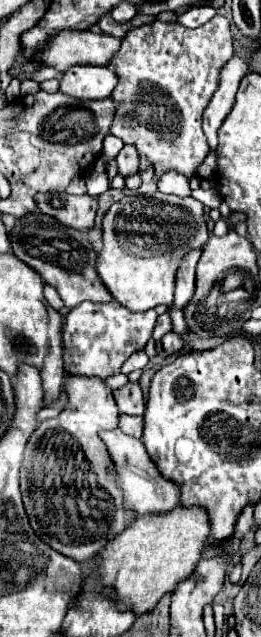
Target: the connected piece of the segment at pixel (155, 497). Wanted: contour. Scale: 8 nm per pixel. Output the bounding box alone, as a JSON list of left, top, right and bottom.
[99,430,179,514]

